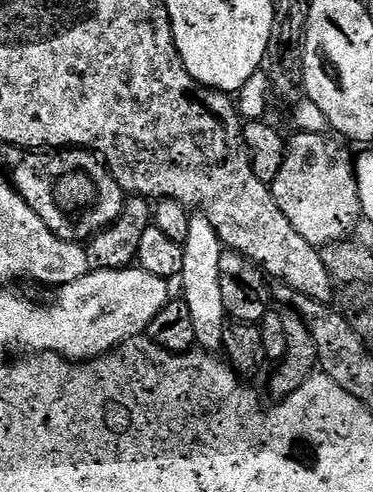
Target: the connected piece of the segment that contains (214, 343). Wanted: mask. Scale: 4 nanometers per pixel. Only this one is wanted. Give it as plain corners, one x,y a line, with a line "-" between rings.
203,214
190,217
190,227
183,245
183,268
179,275
183,300
191,311
191,324
195,324
195,343
206,352
222,349
221,341
227,325
227,315
223,304
223,288
219,288
219,260
223,243
214,226

